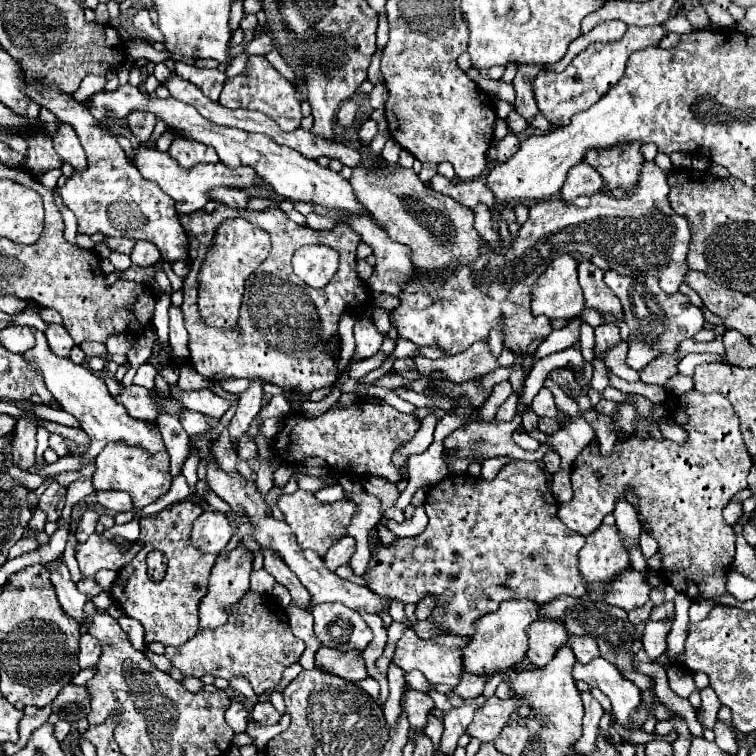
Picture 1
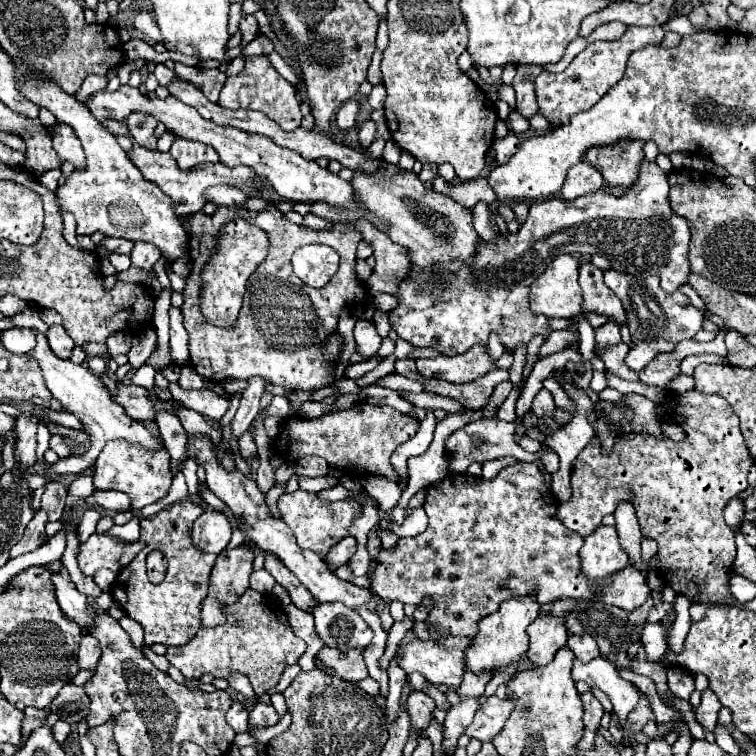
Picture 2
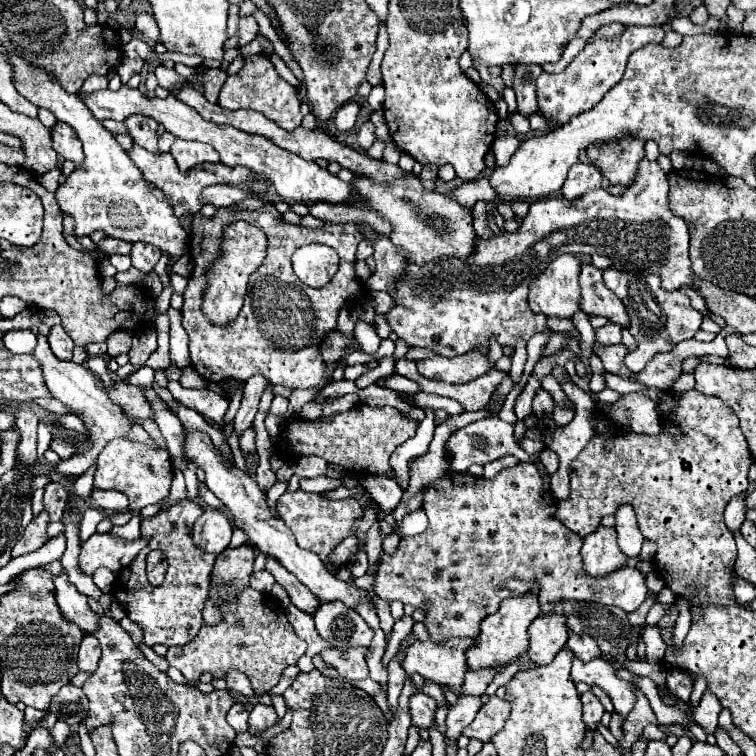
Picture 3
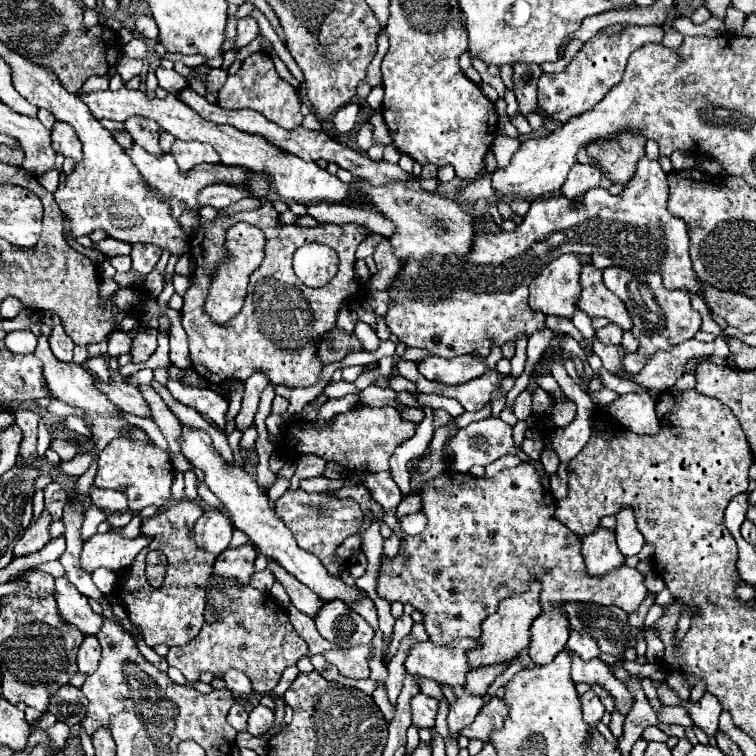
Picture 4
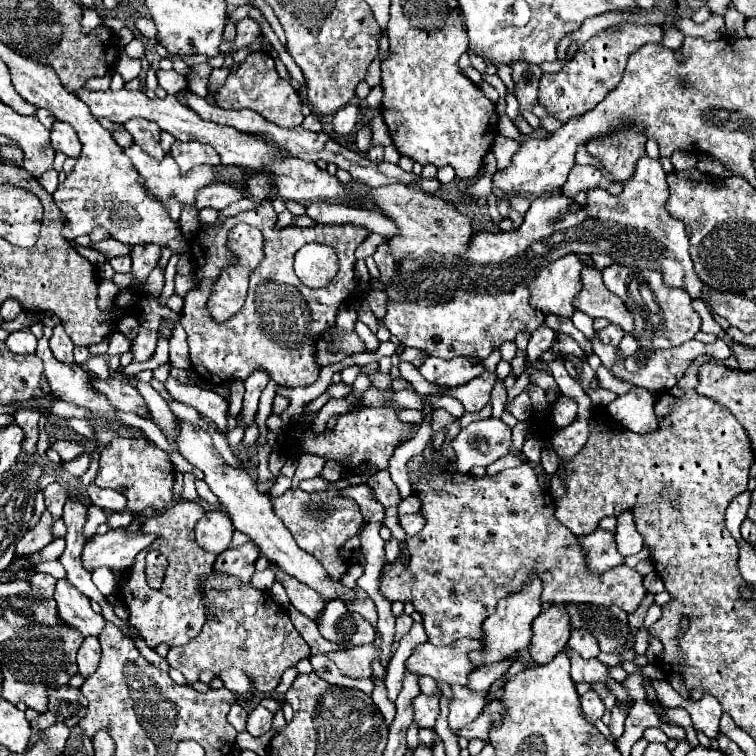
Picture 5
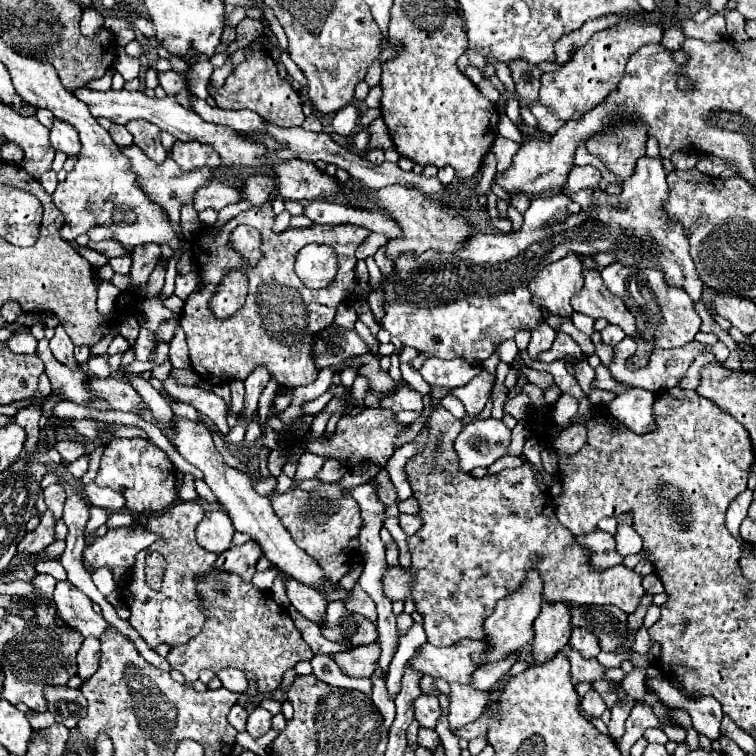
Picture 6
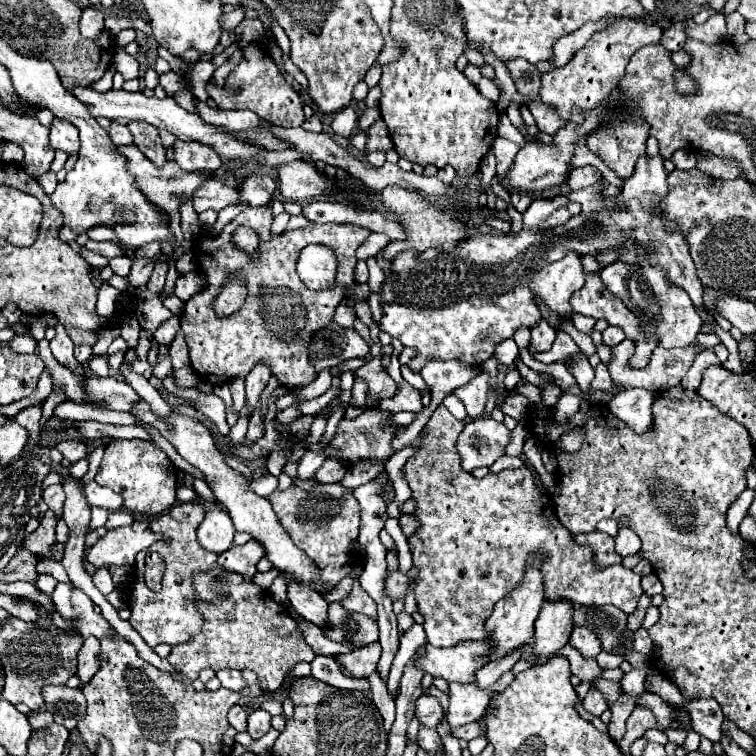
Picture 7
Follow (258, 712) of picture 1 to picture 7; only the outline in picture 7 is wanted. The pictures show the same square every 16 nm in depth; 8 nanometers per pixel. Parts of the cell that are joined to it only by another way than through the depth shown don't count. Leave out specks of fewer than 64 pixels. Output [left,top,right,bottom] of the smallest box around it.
[246,708,272,738]

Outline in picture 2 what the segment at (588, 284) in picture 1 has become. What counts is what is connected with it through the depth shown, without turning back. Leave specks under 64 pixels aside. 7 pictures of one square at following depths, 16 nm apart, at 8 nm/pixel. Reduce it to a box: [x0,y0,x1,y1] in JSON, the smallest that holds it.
[580,262,624,322]

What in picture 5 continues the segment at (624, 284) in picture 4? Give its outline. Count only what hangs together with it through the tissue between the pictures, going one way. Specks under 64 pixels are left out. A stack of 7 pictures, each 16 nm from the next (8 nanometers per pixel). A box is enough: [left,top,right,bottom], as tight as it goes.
[602,266,700,372]

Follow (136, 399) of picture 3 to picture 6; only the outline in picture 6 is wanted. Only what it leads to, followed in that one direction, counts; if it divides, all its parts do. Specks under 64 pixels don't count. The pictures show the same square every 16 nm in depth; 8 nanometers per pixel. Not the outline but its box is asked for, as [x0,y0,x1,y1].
[90,378,142,412]

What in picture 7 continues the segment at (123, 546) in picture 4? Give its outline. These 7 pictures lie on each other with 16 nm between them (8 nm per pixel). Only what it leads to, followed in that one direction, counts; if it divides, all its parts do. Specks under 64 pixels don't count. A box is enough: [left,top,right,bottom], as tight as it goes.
[84,520,162,568]

